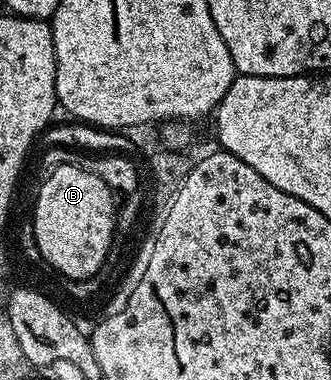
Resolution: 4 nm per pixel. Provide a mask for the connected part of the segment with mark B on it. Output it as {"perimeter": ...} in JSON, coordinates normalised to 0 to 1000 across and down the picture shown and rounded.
{"perimeter":[[[236,432],[187,434],[136,458],[139,479],[115,497],[115,521],[103,529],[97,579],[106,603],[106,634],[115,642],[115,674],[139,684],[175,718],[190,718],[196,737],[260,739],[293,732],[317,700],[329,645],[341,634],[350,526],[347,511],[314,482],[290,471],[278,450],[254,450]]]}

